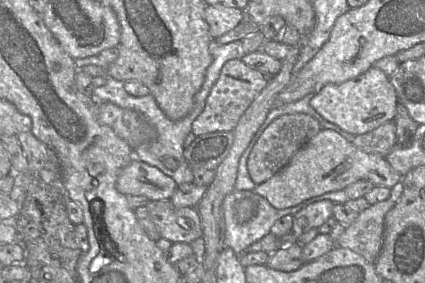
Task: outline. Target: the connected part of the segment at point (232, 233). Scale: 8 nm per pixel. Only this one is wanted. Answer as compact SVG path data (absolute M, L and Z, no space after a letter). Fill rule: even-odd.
M235 189L225 197L223 204L222 204L224 246L231 248L237 255L242 254L246 251L246 249L250 245L258 242L263 237L270 234L271 227L279 218L286 216L286 215L293 216L299 210L306 207L307 205L314 203L314 202L322 201L322 200L329 200L329 201L332 201L333 203L341 203L344 205L350 199L347 197L347 195L343 189L343 190L332 191L332 192L328 192L328 193L322 194L322 195L318 195L318 196L309 198L294 207L290 207L290 208L286 208L286 209L278 209L278 208L272 207L270 205L270 203L265 198L261 197L260 195L257 195L257 194L255 194L251 191L248 191L248 190L239 191L239 190ZM249 196L251 196L257 200L257 204L258 204L257 213L248 222L240 223L240 222L238 222L238 220L235 216L235 209L234 209L235 204L239 199L241 199L243 197L249 197Z

